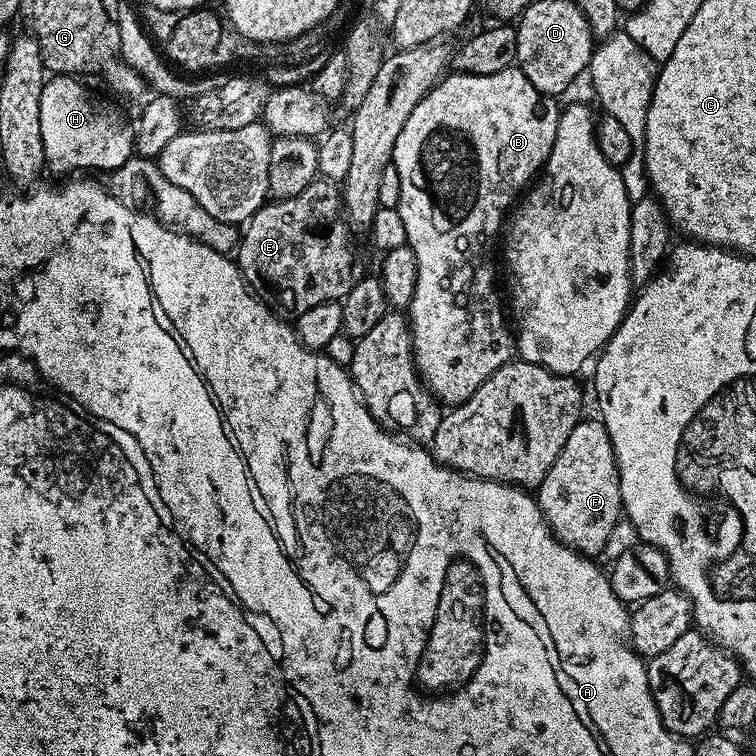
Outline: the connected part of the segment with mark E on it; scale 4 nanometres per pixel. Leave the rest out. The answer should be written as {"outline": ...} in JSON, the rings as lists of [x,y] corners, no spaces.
{"outline":[[[317,178],[294,198],[265,202],[243,225],[234,259],[261,300],[281,313],[299,314],[327,300],[343,301],[356,283],[351,235],[342,215],[341,189],[333,181]]]}

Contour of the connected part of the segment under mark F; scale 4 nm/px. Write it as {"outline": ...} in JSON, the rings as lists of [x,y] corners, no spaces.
{"outline":[[[584,418],[570,430],[566,446],[562,446],[558,458],[554,458],[554,466],[550,466],[546,478],[542,478],[535,497],[548,529],[561,544],[589,558],[603,553],[610,530],[614,530],[622,518],[620,475],[614,446],[603,420]]]}

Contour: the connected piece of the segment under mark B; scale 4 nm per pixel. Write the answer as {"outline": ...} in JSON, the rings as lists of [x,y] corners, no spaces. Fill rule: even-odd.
{"outline":[[[515,66],[489,76],[456,72],[445,75],[424,95],[422,102],[414,106],[410,118],[406,118],[406,126],[402,126],[402,134],[398,134],[398,142],[394,146],[391,162],[397,168],[400,179],[398,207],[402,214],[402,223],[406,225],[407,245],[414,250],[414,258],[418,258],[418,286],[414,286],[414,298],[406,309],[408,323],[412,330],[412,356],[416,359],[416,371],[419,372],[421,381],[441,405],[455,406],[466,402],[476,393],[478,386],[482,386],[482,382],[486,382],[486,378],[490,378],[494,370],[498,370],[513,359],[517,351],[513,329],[509,321],[508,324],[504,321],[505,305],[504,308],[500,305],[500,296],[496,293],[496,268],[492,265],[496,256],[492,251],[495,248],[497,251],[498,237],[501,235],[506,213],[517,203],[521,193],[533,183],[534,177],[548,160],[550,150],[554,146],[554,134],[558,134],[558,122],[562,111],[561,105],[556,104],[559,103],[553,97],[534,90],[530,78],[526,78],[526,74],[522,74]]]}

